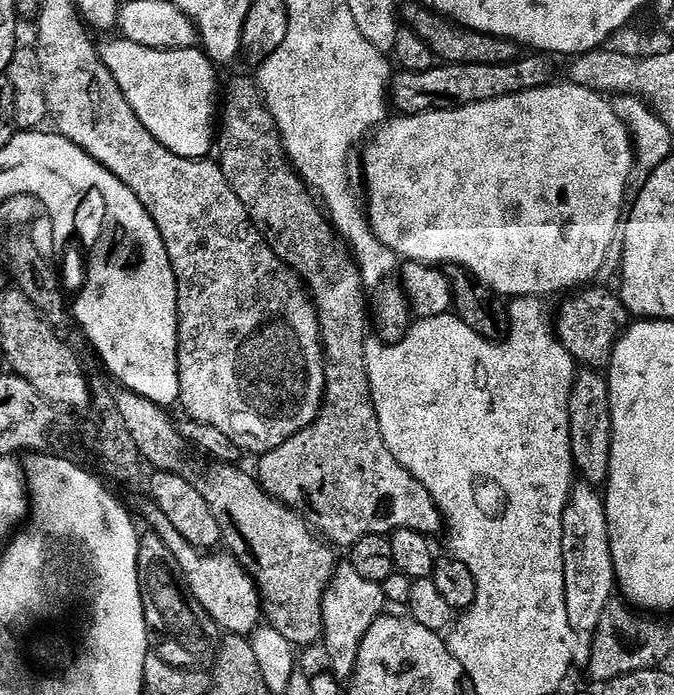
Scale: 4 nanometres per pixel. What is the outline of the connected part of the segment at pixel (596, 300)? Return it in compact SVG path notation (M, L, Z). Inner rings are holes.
M594 284L580 290L580 293L568 299L556 316L557 334L573 357L588 366L599 366L611 359L616 342L623 335L629 319L627 306L615 289Z

